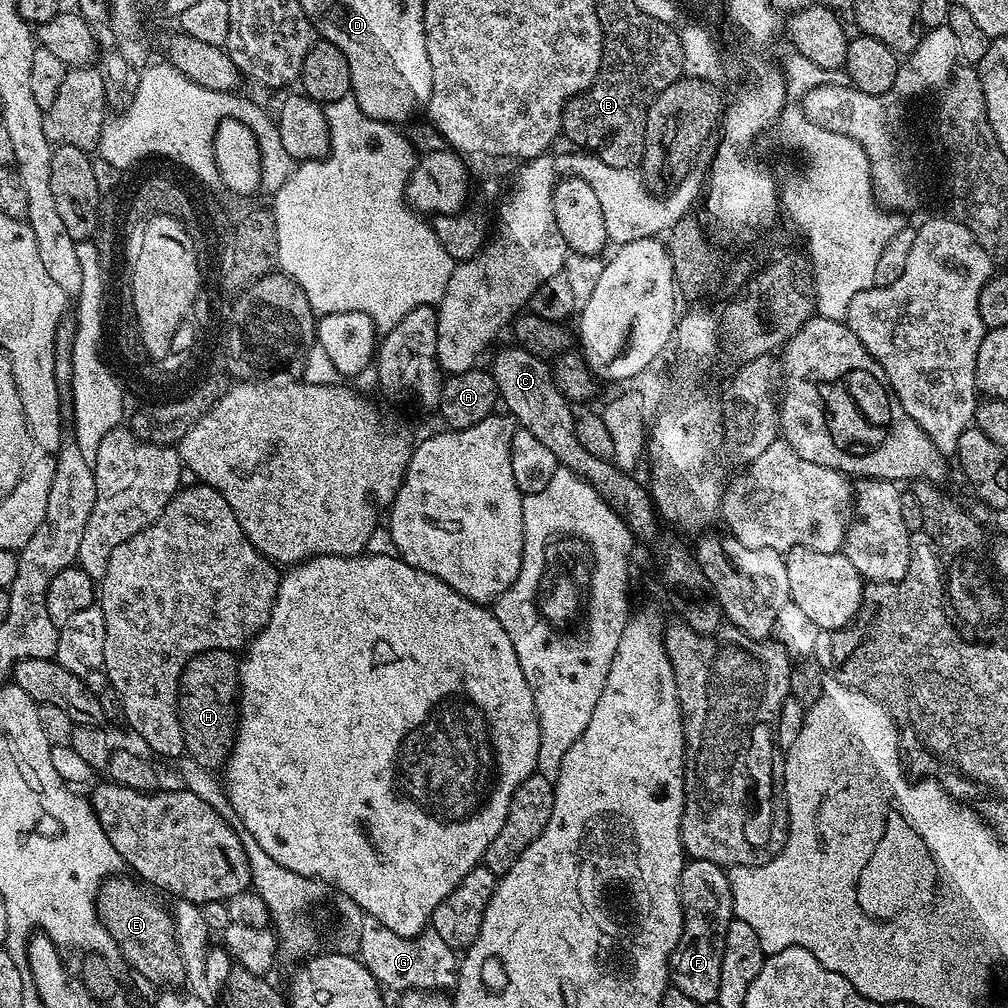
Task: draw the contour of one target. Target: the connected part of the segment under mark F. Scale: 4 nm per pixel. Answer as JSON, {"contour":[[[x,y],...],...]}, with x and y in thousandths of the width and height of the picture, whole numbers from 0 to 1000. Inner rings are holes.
{"contour":[[[684,852],[680,856],[675,868],[675,898],[679,904],[679,918],[677,927],[673,931],[673,938],[667,944],[665,953],[666,979],[677,982],[677,986],[688,990],[691,998],[710,996],[712,990],[712,974],[716,970],[716,946],[718,945],[718,932],[724,915],[728,912],[726,903],[726,874],[723,866],[708,855]]]}

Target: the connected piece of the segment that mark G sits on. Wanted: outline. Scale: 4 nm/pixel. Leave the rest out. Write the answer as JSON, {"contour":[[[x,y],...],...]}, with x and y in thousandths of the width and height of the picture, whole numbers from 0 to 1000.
{"contour":[[[364,908],[359,915],[355,950],[361,960],[385,981],[402,983],[441,983],[451,979],[455,951],[451,941],[442,937],[426,919],[413,930],[403,930],[380,919],[371,909]]]}

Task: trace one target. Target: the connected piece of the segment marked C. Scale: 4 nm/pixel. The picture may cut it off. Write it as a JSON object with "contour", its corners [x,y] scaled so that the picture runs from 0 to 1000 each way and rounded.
{"contour":[[[506,341],[506,343],[498,346],[491,353],[488,362],[486,362],[486,368],[491,377],[493,392],[499,404],[501,401],[503,404],[501,406],[505,409],[505,412],[508,413],[517,424],[526,427],[532,435],[537,436],[537,438],[549,447],[553,461],[572,469],[583,479],[589,481],[592,487],[598,489],[602,495],[605,495],[617,509],[623,519],[623,523],[634,537],[635,535],[641,538],[651,537],[655,530],[655,524],[653,522],[654,515],[649,505],[644,485],[640,481],[639,483],[635,482],[629,475],[625,474],[627,472],[624,469],[615,466],[608,457],[590,453],[589,450],[585,449],[585,446],[573,437],[570,421],[571,413],[569,408],[567,409],[566,407],[568,404],[563,396],[560,394],[555,384],[550,380],[549,368],[545,360],[539,354],[532,353],[513,341]]]}

